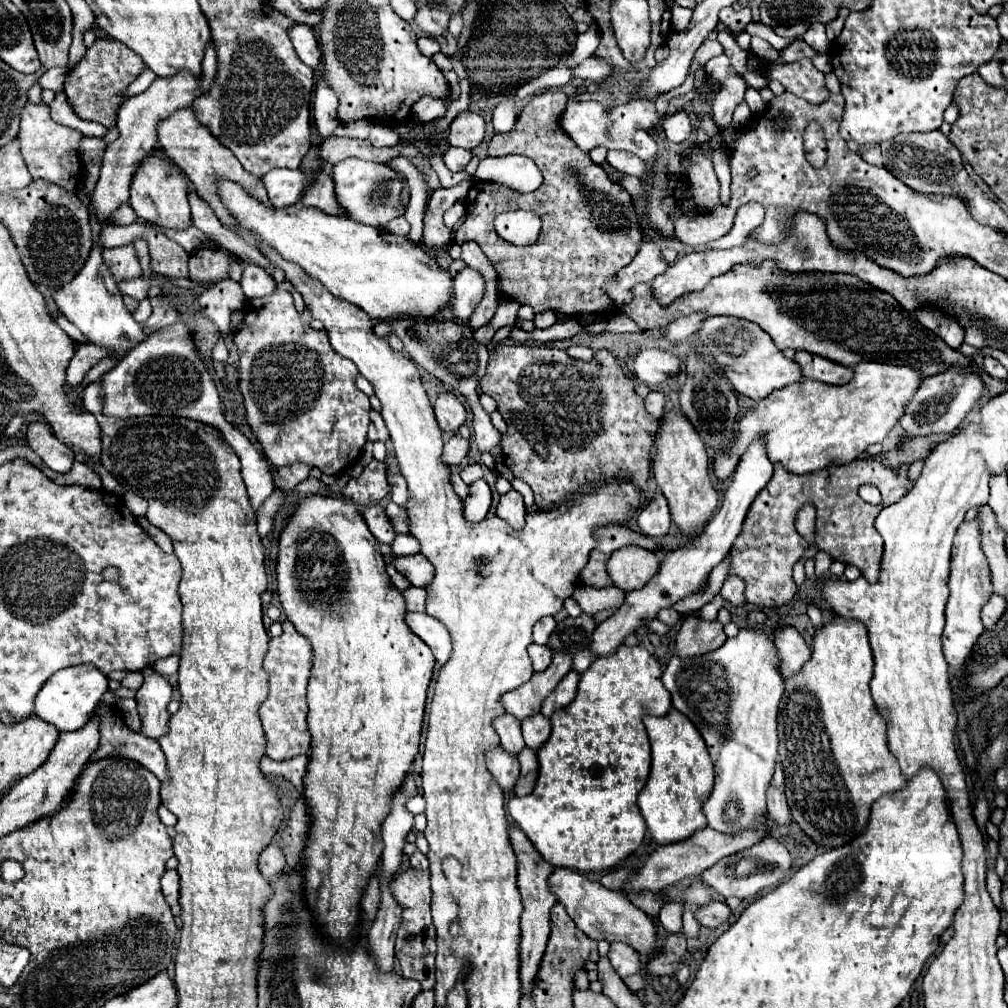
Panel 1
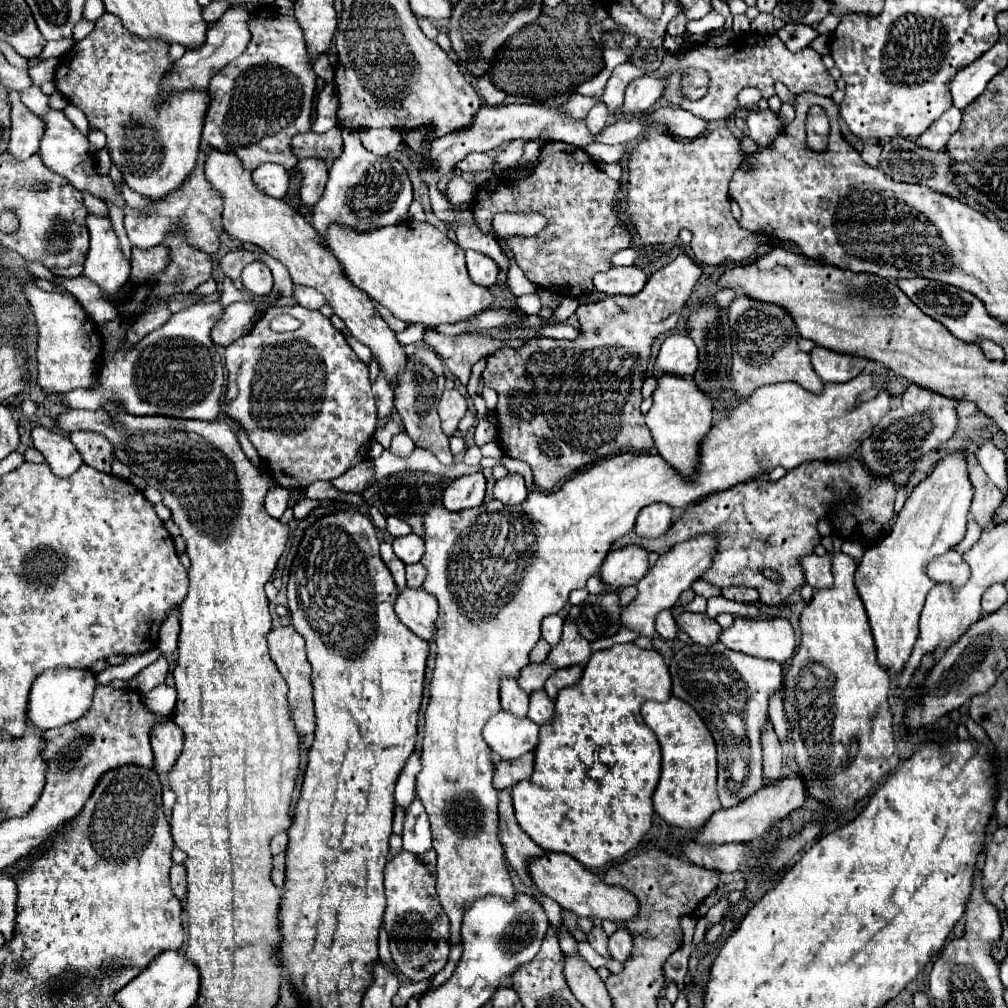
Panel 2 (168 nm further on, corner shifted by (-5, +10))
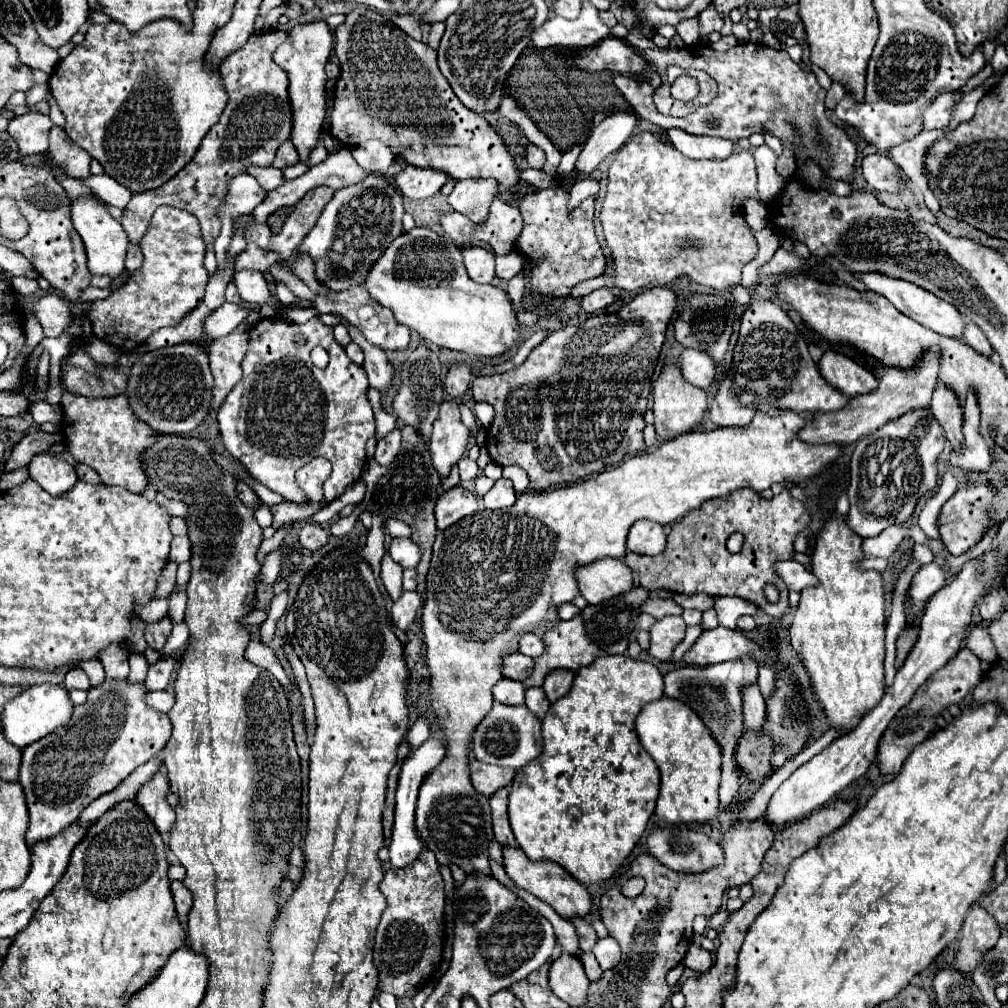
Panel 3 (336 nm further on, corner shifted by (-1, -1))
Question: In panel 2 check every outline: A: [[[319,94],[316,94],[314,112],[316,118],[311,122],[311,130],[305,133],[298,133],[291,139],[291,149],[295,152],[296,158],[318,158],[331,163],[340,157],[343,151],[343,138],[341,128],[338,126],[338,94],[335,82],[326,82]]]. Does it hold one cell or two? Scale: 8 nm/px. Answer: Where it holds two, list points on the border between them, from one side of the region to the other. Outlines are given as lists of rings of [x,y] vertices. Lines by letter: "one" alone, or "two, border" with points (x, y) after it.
A: two, border (337, 126), (321, 133), (311, 131)

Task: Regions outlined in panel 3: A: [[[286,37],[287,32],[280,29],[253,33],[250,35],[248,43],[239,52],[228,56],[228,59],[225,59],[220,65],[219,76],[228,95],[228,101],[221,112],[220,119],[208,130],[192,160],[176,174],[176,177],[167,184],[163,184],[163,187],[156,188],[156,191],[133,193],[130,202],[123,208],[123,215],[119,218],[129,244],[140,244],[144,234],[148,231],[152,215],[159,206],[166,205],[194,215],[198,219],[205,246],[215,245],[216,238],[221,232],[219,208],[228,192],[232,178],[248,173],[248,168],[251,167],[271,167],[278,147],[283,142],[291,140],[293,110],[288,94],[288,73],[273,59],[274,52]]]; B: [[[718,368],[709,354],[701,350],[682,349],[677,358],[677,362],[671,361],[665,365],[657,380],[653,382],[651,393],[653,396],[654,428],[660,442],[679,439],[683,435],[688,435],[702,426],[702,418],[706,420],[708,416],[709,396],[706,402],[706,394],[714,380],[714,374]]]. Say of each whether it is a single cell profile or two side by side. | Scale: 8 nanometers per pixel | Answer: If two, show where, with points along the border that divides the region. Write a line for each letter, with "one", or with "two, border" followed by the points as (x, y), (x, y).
A: one
B: two, border (677, 361), (680, 374), (687, 381), (707, 390)

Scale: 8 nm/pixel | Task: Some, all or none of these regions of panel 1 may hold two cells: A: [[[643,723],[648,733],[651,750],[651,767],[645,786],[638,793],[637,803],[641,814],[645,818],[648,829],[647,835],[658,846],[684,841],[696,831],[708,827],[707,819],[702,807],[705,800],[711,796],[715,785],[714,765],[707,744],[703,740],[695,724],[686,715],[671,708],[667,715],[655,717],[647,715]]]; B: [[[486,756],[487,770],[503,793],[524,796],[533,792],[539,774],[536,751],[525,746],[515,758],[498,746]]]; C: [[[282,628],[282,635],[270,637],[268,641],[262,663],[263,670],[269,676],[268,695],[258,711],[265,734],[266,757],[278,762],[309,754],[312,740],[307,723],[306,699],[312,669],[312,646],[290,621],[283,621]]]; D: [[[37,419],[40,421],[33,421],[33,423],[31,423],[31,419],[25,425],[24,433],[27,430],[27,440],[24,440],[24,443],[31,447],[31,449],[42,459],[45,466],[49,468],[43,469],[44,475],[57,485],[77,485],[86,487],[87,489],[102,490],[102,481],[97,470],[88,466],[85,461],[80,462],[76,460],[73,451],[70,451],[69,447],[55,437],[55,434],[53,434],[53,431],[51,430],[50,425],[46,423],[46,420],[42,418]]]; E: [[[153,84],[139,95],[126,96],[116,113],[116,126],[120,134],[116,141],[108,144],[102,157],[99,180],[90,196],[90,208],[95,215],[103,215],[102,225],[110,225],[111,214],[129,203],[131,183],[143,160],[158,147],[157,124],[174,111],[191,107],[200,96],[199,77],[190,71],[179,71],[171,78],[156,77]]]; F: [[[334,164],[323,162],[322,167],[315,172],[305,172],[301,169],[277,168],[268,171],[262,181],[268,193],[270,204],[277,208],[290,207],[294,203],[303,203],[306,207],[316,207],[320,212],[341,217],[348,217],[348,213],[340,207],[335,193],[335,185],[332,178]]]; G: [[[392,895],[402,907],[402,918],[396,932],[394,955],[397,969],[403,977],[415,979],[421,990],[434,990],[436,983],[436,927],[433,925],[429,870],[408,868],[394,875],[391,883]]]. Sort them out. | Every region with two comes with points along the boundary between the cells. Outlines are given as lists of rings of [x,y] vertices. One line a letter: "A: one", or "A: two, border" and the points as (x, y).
A: one
B: two, border (516, 757), (519, 763), (519, 773), (514, 785), (514, 794)
C: one
D: two, border (75, 459), (70, 468), (64, 473), (49, 469)
E: one
F: two, border (331, 176), (321, 174), (302, 195), (300, 201)
G: one

